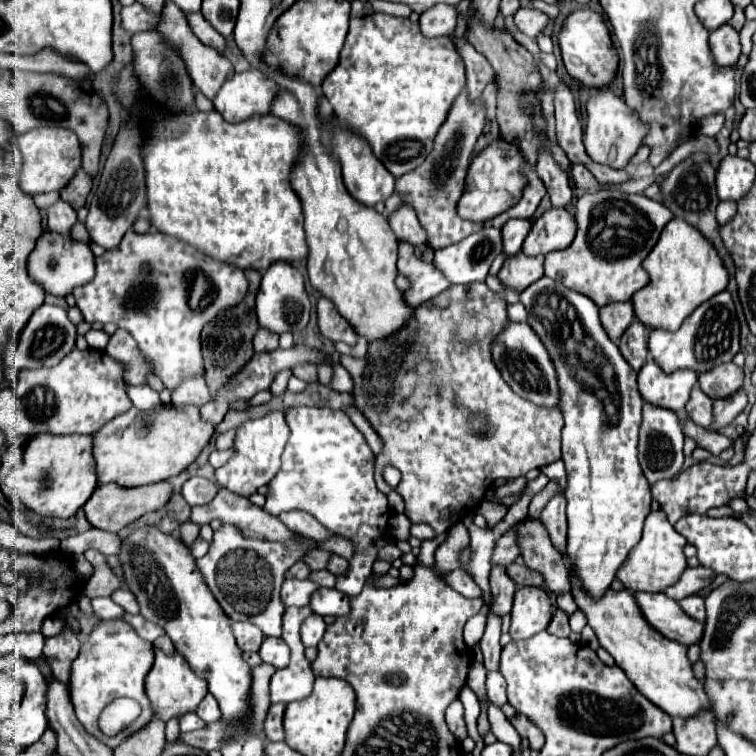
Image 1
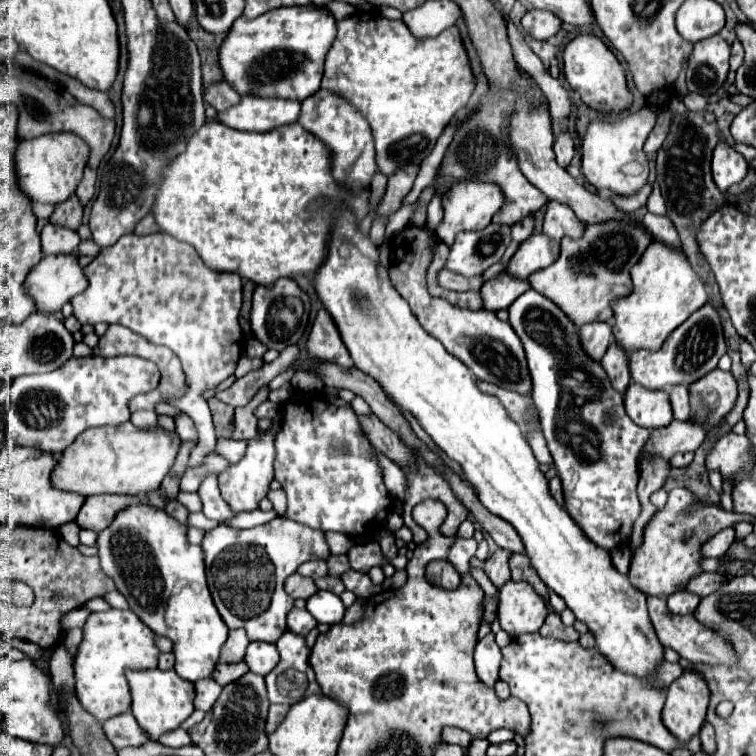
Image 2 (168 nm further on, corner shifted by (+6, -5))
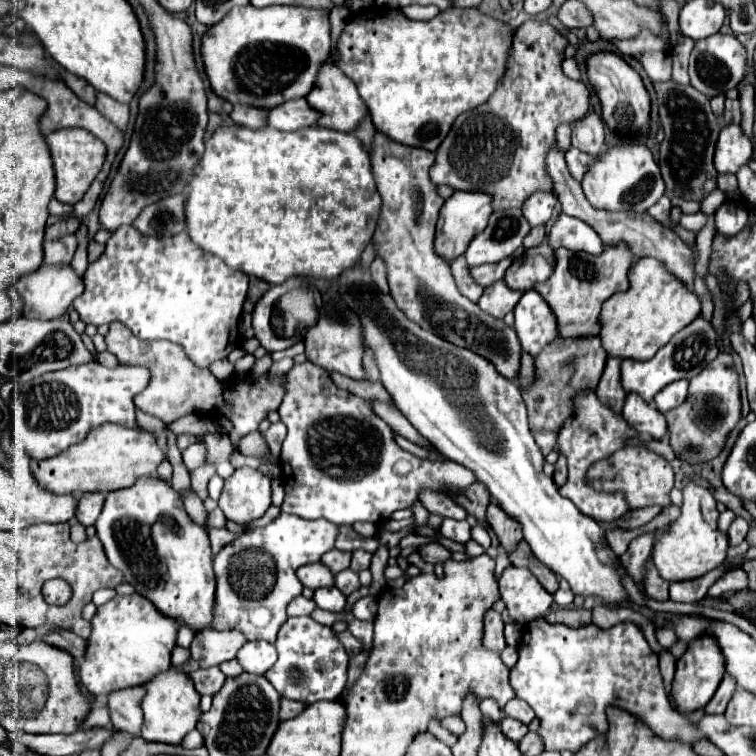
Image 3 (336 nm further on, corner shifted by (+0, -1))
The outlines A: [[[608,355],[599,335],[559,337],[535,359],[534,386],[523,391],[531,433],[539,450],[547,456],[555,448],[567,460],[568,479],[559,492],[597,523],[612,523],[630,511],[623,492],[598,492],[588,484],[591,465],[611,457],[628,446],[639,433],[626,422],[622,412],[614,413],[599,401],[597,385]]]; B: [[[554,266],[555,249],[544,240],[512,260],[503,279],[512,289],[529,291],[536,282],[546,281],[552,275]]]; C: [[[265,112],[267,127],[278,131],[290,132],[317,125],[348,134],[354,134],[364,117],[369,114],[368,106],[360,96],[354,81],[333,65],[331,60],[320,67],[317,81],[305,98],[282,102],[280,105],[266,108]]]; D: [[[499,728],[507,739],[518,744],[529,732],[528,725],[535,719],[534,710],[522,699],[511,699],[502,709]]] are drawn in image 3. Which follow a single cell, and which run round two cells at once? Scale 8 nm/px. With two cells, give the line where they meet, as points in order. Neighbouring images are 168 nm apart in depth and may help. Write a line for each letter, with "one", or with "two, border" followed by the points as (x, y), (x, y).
A: two, border (596, 388), (584, 388), (570, 399), (571, 411), (558, 429), (556, 448)
B: one
C: two, border (306, 98), (307, 102), (319, 114), (316, 124)
D: two, border (503, 716), (510, 715), (527, 726)

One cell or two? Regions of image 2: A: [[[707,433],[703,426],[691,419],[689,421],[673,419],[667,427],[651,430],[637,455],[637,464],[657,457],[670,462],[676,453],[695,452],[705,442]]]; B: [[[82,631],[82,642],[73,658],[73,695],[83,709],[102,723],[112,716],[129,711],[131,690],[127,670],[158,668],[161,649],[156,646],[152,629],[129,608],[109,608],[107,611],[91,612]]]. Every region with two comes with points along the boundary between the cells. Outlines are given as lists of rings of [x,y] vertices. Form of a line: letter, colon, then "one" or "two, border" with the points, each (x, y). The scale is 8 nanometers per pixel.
A: one
B: one

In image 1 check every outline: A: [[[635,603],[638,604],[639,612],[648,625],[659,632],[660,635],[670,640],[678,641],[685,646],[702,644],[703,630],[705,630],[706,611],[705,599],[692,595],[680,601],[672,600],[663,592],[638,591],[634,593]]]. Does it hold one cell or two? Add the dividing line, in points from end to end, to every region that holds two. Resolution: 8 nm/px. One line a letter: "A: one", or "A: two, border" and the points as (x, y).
A: two, border (678, 601), (679, 606), (691, 618), (704, 625)

